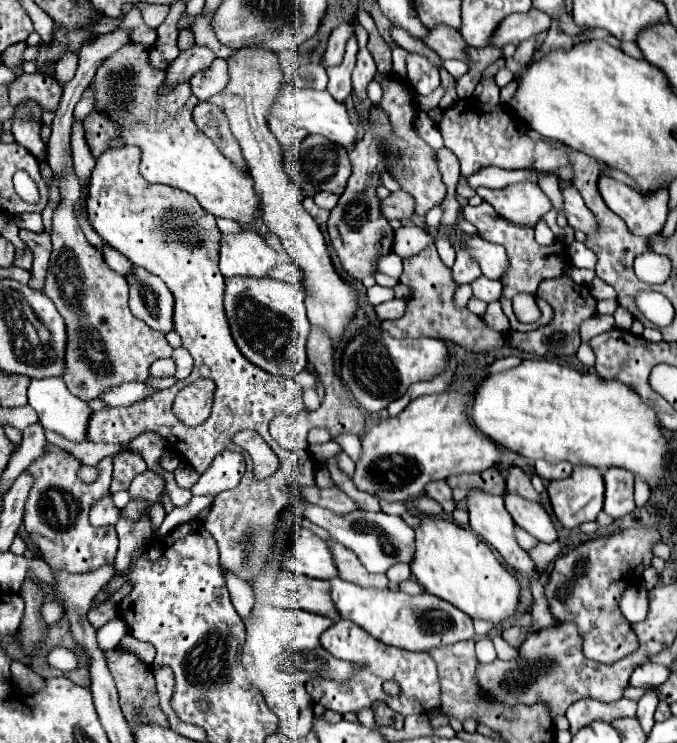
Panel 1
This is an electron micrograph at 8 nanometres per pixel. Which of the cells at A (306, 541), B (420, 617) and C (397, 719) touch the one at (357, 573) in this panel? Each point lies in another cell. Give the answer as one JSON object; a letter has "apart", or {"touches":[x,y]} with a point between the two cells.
{"A":{"touches":[331,557]},"B":{"touches":[359,584]},"C":"apart"}

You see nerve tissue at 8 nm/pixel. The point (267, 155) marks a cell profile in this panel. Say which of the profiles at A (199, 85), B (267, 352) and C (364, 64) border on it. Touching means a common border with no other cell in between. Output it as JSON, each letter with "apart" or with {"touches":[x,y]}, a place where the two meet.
{"A":{"touches":[225,84]},"B":{"touches":[305,307]},"C":"apart"}

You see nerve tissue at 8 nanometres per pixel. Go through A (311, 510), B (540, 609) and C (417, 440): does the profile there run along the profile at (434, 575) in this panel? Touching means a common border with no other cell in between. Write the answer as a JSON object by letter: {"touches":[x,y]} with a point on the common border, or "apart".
{"A":{"touches":[414,544]},"B":{"touches":[493,551]},"C":{"touches":[395,501]}}

